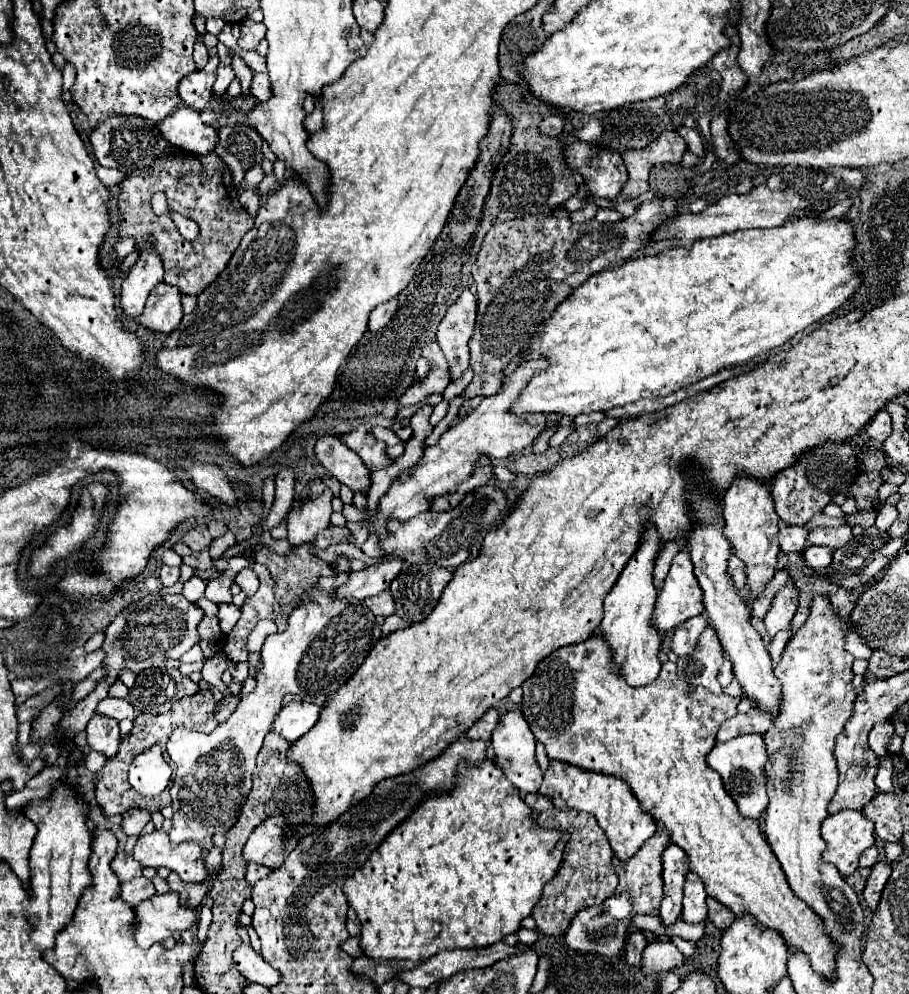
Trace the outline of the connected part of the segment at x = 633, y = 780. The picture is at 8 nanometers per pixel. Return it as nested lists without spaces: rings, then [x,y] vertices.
[[[592,634],[580,644],[558,648],[546,656],[534,674],[522,684],[522,690],[524,718],[530,724],[536,740],[546,746],[550,760],[562,760],[584,770],[604,772],[626,780],[634,796],[640,800],[642,810],[652,814],[656,822],[664,824],[672,842],[688,854],[690,870],[704,880],[708,896],[714,896],[736,916],[752,914],[760,924],[778,930],[784,936],[788,948],[804,950],[810,956],[812,968],[818,974],[832,978],[834,956],[838,948],[826,936],[822,920],[792,894],[780,862],[774,858],[772,848],[760,832],[758,820],[742,818],[738,814],[734,800],[722,786],[720,774],[716,774],[706,764],[706,756],[716,744],[716,732],[724,720],[736,714],[740,698],[712,694],[702,686],[688,686],[680,682],[676,676],[676,664],[672,662],[664,664],[656,682],[640,688],[628,686],[628,682],[624,682],[624,678],[612,670],[612,654],[600,634]]]

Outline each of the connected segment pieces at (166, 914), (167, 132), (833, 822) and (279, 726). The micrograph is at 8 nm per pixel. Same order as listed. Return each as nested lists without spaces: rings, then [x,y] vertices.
[[[176,892],[154,894],[134,908],[134,940],[140,948],[150,948],[156,942],[172,936],[174,930],[188,930],[196,922],[196,914],[190,908],[178,904]]]
[[[192,108],[174,110],[158,124],[158,128],[166,140],[192,154],[208,154],[218,142],[218,128],[204,124],[200,112]]]
[[[840,810],[822,822],[822,838],[826,840],[824,860],[832,862],[842,876],[848,876],[858,868],[860,854],[874,844],[874,826],[858,810]]]
[[[290,700],[280,708],[280,714],[276,714],[272,730],[282,738],[286,738],[288,742],[294,742],[316,724],[320,710],[322,708],[318,704]]]

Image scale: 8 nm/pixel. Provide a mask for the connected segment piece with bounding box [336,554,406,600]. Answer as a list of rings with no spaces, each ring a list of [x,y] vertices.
[[[396,554],[384,556],[380,562],[366,566],[360,572],[352,572],[348,584],[342,586],[336,594],[342,598],[356,598],[356,600],[378,596],[390,586],[390,582],[396,578],[396,574],[400,574],[404,564],[406,564],[406,560]]]

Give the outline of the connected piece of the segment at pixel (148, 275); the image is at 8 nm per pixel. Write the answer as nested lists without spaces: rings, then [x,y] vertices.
[[[146,244],[138,262],[130,268],[130,274],[122,284],[120,308],[126,318],[138,318],[142,314],[150,290],[162,280],[162,276],[162,258],[160,254],[154,254],[152,244]]]

